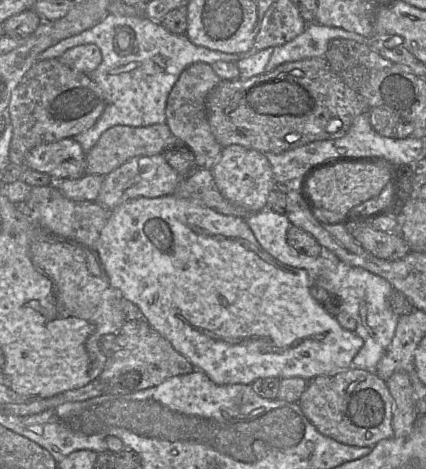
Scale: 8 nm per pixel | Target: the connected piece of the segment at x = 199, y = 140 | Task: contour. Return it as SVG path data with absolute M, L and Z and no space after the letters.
M204 62L193 63L182 71L167 98L166 124L174 140L186 144L192 150L197 168L211 169L222 151L211 131L206 111L206 98L221 80L211 65Z

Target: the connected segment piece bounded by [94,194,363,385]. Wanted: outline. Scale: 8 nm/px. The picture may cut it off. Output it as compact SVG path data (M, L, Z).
M173 194L157 198L140 197L111 210L111 215L100 233L94 251L111 286L118 288L127 300L135 304L141 311L143 319L146 319L150 326L168 340L177 352L185 356L195 369L205 373L218 385L251 385L258 379L269 377L279 379L302 377L310 381L318 376L334 375L349 369L354 357L363 346L361 337L355 332L344 329L337 319L311 296L311 279L307 271L274 259L260 246L243 217L224 215Z

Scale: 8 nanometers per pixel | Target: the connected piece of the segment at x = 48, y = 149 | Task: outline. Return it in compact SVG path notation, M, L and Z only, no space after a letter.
M73 138L33 148L26 155L23 166L49 175L54 183L87 175L86 153Z

